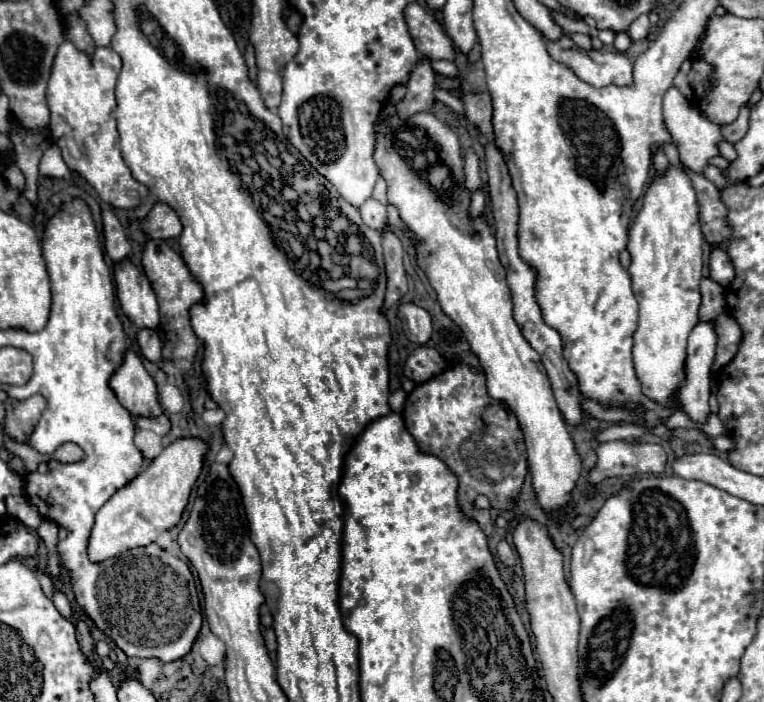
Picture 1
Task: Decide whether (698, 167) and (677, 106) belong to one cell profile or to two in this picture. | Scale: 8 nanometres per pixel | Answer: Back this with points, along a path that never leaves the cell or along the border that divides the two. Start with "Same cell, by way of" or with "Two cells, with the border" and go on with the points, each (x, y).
Same cell, by way of (684, 137)

